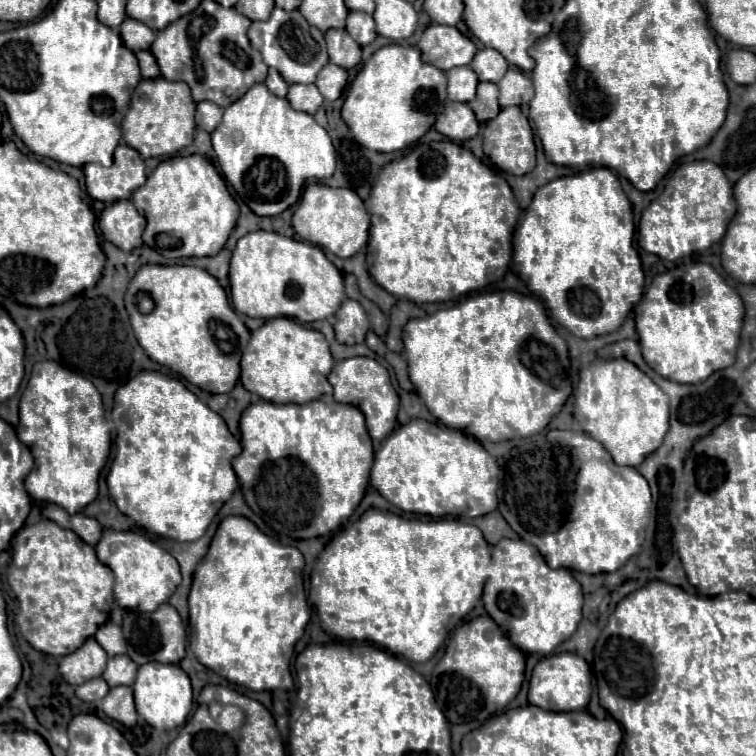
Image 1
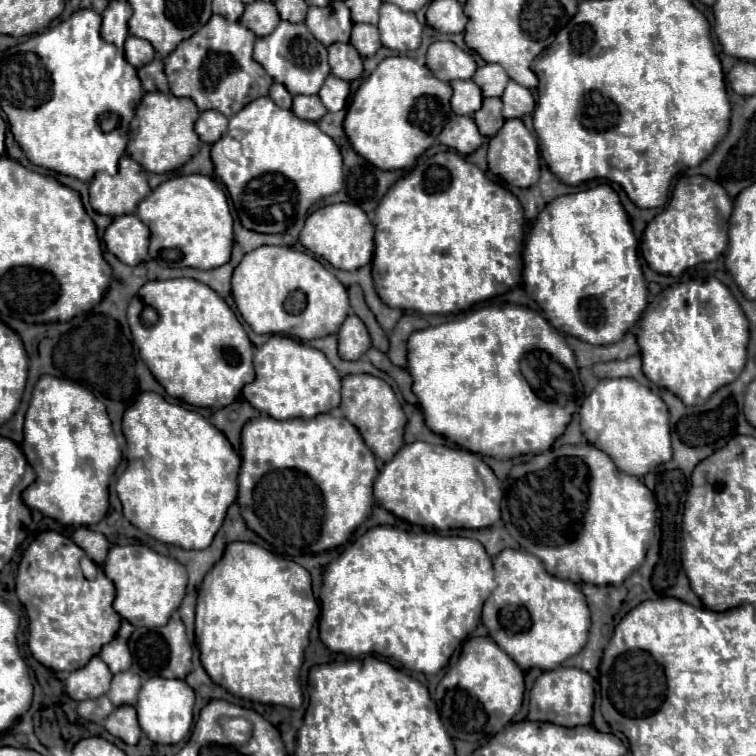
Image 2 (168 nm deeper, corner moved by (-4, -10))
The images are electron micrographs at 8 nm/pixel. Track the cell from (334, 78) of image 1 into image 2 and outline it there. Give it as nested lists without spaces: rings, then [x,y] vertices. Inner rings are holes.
[[[329,75],[319,91],[319,97],[323,101],[323,105],[329,109],[329,111],[341,111],[345,109],[347,105],[347,97],[349,97],[349,83],[335,77],[335,75]]]

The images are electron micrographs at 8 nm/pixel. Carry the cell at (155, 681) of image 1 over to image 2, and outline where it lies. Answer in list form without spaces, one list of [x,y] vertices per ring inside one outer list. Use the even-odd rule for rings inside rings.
[[[151,677],[143,683],[137,699],[137,717],[141,729],[147,737],[155,743],[179,743],[191,729],[193,723],[193,705],[195,693],[183,679],[165,679],[165,677]]]

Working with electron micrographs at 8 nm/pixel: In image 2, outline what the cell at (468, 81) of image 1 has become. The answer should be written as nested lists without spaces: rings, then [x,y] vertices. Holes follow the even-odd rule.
[[[451,81],[453,97],[451,97],[451,109],[457,115],[473,115],[481,107],[481,91],[479,87],[469,81]]]

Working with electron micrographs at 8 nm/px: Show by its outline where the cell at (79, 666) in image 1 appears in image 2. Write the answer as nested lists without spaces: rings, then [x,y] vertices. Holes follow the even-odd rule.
[[[95,655],[95,657],[91,657],[91,661],[85,667],[69,673],[69,677],[65,681],[65,689],[67,689],[69,697],[75,701],[101,697],[109,691],[111,677],[113,675],[111,675],[109,667]]]

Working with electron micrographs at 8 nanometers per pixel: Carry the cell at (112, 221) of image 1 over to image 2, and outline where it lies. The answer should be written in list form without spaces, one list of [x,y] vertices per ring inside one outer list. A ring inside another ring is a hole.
[[[137,215],[115,217],[107,227],[103,241],[107,249],[125,265],[139,265],[147,261],[149,229]]]

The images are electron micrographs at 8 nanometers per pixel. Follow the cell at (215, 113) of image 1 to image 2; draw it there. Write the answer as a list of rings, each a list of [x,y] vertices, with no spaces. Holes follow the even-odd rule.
[[[203,111],[195,123],[195,131],[203,143],[215,143],[227,133],[229,119],[219,111]]]

